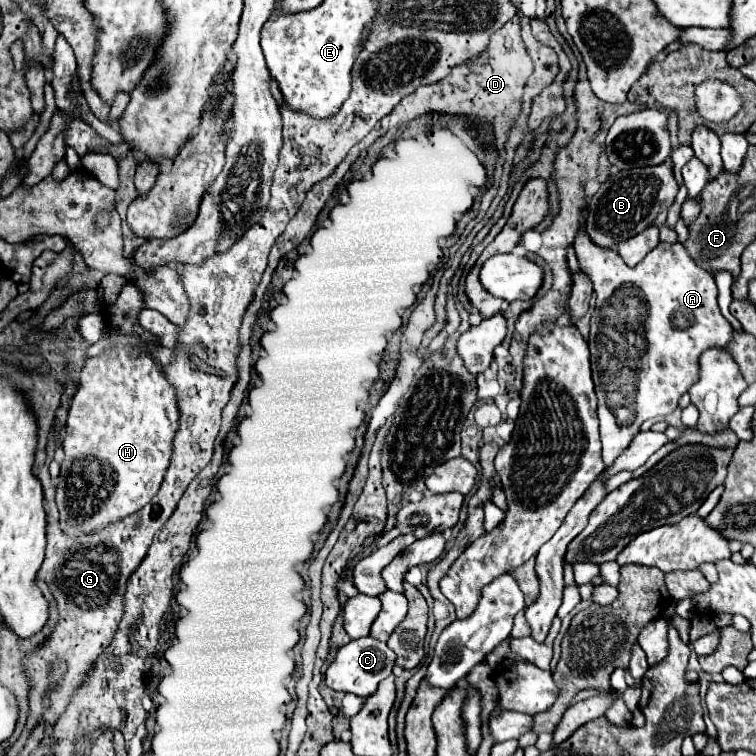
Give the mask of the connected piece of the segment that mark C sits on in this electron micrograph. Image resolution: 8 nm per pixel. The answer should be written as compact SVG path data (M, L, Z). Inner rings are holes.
M358 638L348 642L346 646L342 646L334 658L334 662L330 664L330 668L326 670L326 684L332 690L338 692L352 692L356 696L368 698L376 692L380 680L388 678L392 674L396 662L396 654L386 646L386 642L380 642L376 638Z

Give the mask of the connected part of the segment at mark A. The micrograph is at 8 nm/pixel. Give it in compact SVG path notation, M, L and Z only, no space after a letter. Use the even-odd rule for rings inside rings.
M580 224L574 250L580 270L592 280L596 292L588 346L606 472L630 446L642 422L678 408L680 396L698 382L700 354L708 348L726 348L733 328L719 308L714 278L692 260L682 244L658 244L642 264L628 268L618 252L590 244ZM630 286L642 292L646 306L638 334L630 334Z

